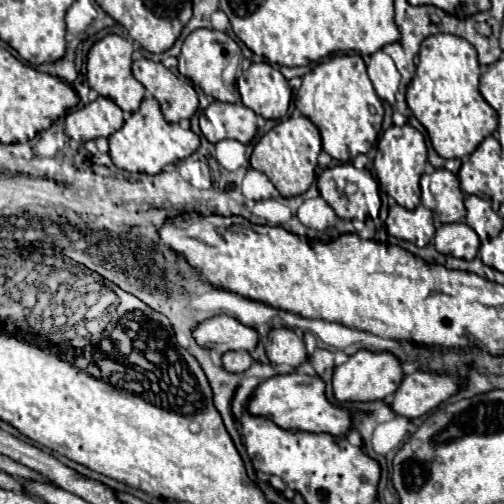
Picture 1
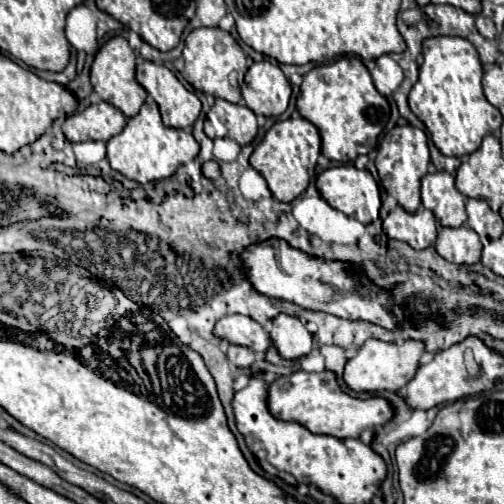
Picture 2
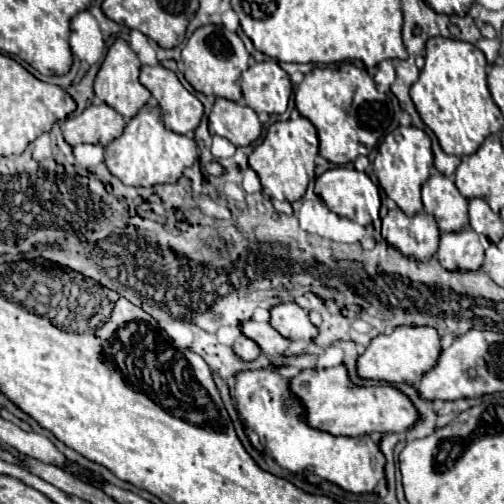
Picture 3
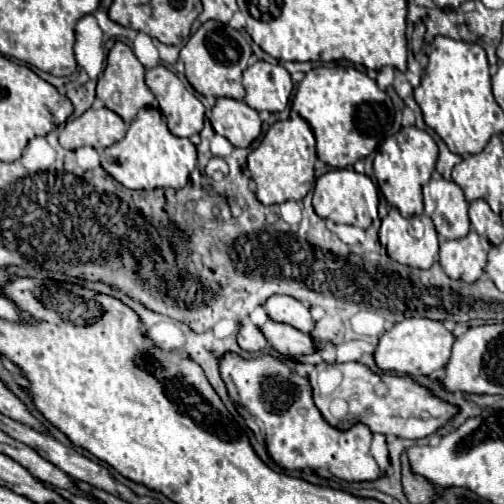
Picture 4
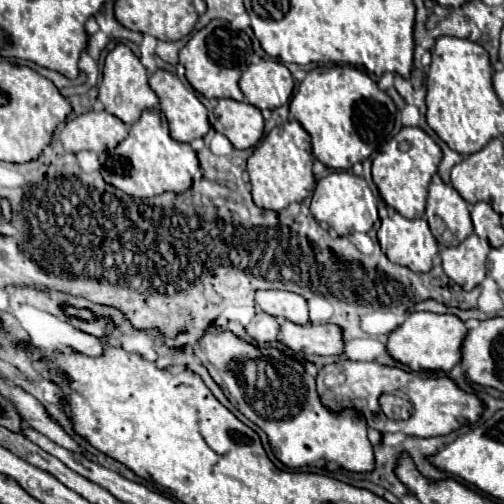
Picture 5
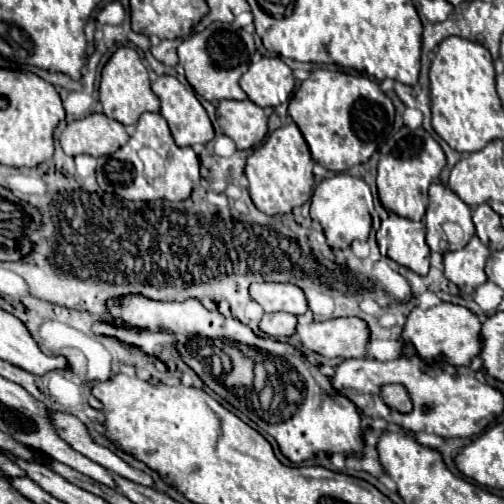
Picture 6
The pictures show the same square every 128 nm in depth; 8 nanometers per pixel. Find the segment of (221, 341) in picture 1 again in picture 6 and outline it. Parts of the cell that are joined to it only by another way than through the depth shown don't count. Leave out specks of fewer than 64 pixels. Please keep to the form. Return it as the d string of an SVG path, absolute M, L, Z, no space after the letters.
M346 316L326 322L302 322L296 336L300 342L326 358L364 358L370 342L370 328L362 318Z

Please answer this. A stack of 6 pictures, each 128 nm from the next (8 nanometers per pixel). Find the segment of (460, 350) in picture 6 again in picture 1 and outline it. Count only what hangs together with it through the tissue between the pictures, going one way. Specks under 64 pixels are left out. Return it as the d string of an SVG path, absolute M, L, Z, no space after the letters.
M358 350L350 356L350 360L342 366L336 366L332 376L334 396L340 402L372 402L372 400L386 400L392 396L400 382L404 380L402 364L392 352L370 352L370 350Z

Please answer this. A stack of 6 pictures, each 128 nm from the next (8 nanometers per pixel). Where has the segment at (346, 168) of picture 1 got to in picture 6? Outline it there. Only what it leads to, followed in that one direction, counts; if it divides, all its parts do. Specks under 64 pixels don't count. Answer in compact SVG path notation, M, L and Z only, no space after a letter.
M336 174L318 184L312 196L310 216L320 222L326 242L330 248L348 248L354 240L366 240L372 228L372 212L374 211L373 195L368 184L362 178L354 178L350 174Z

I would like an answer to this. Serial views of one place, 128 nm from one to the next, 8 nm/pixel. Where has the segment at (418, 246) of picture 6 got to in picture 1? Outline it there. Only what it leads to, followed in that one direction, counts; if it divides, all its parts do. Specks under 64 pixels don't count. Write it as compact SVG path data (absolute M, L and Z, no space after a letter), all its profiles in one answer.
M422 204L414 210L406 210L402 206L392 206L385 220L386 230L394 238L408 240L416 246L426 246L434 236L434 218L428 208Z

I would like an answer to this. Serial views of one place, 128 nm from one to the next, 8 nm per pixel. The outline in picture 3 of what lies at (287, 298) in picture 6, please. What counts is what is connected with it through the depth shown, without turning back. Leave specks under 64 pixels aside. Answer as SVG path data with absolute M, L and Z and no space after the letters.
M284 302L270 310L270 324L290 340L312 340L318 334L318 328L310 322L308 312L302 310L296 302Z

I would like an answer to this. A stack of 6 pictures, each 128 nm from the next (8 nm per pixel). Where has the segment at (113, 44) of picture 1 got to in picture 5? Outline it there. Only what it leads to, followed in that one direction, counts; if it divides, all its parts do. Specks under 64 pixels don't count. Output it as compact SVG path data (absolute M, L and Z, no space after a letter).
M118 44L112 52L108 52L102 70L102 82L98 86L98 100L104 104L104 110L108 114L120 118L128 126L134 124L144 110L150 110L158 104L158 96L148 86L146 68L126 44Z

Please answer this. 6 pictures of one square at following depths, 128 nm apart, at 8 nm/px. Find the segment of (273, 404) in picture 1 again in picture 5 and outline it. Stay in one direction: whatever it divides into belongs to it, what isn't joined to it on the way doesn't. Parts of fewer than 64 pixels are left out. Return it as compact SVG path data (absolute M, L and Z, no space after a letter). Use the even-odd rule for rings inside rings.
M352 360L340 362L340 368L344 368L344 372L346 372L344 390L342 392L330 390L330 392L322 394L322 402L330 410L340 410L346 402L348 408L362 412L368 420L368 426L376 428L378 432L402 432L402 434L420 436L420 438L444 436L454 430L460 430L466 424L476 424L478 418L486 410L486 404L476 394L464 392L448 376L440 376L440 378L418 376L414 372L406 372L396 366L384 366L378 362L352 362ZM396 392L404 392L410 398L410 402L414 404L414 412L408 420L388 420L378 406L380 394L396 394Z

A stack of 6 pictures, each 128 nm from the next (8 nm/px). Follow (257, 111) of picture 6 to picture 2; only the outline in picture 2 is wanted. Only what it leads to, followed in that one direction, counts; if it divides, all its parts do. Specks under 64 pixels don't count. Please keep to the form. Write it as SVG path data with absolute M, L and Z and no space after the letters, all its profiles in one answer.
M216 98L216 104L205 118L204 132L211 139L232 138L240 146L246 146L258 134L256 114L242 104Z

